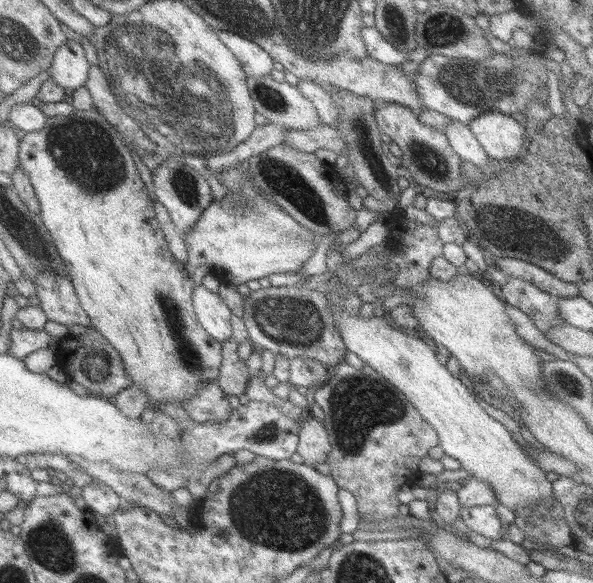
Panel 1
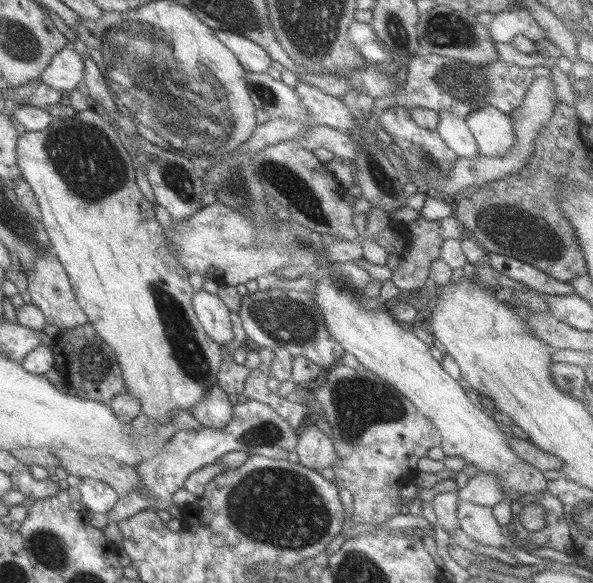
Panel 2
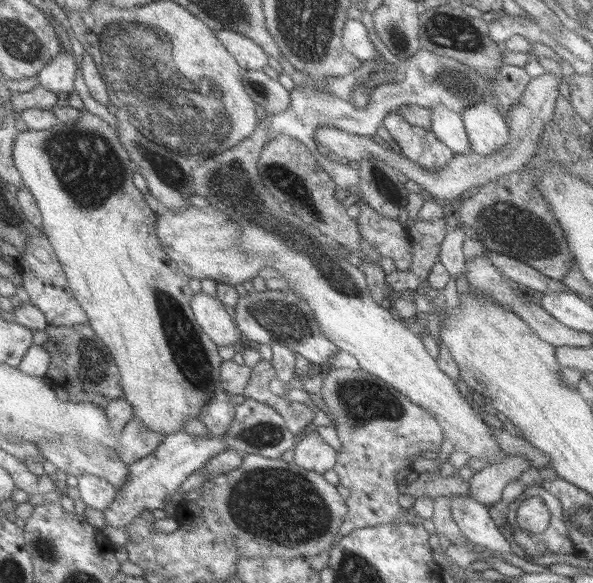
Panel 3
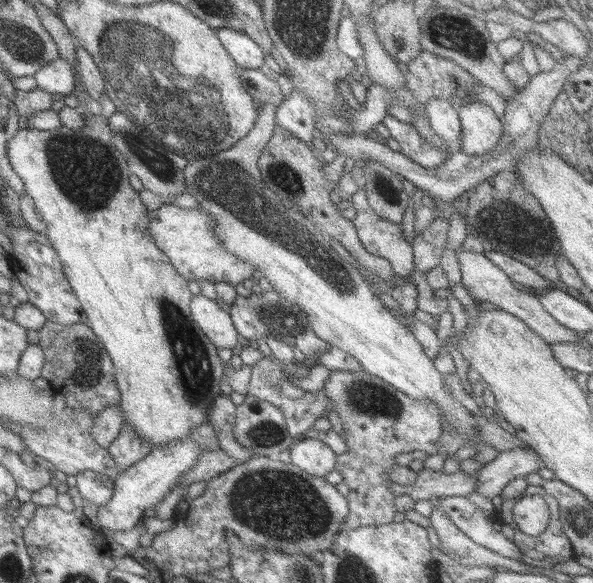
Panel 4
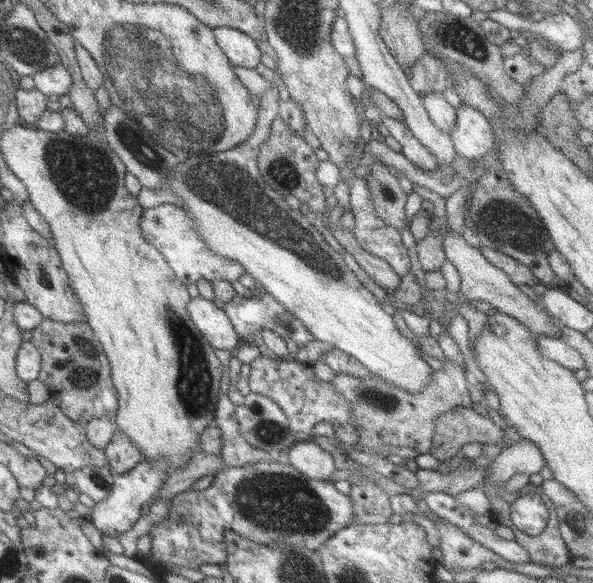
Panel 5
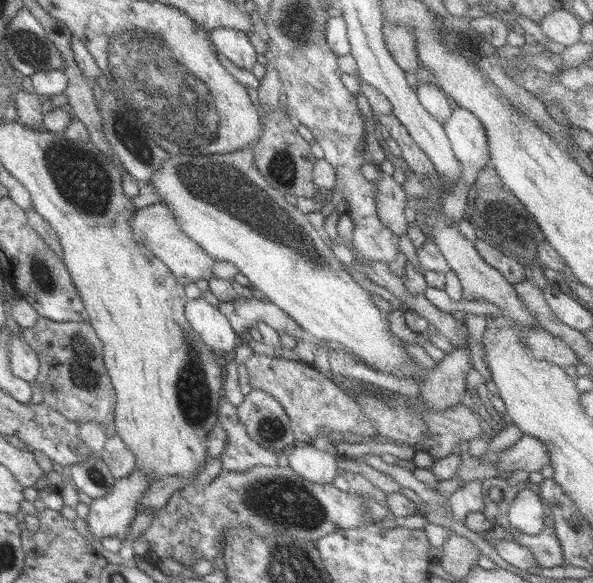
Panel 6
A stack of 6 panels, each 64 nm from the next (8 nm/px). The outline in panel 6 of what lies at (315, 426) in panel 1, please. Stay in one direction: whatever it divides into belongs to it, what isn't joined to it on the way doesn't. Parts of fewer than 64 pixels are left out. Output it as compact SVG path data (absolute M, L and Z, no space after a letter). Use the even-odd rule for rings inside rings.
M296 443L286 453L289 464L287 468L311 484L331 485L335 476L339 474L333 456L314 448L310 443Z

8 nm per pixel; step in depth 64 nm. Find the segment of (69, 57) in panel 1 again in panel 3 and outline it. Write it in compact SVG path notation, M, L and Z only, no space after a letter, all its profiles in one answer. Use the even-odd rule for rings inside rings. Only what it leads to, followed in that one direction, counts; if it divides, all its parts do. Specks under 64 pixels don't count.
M69 52L59 53L41 68L41 71L36 75L36 80L38 85L51 92L70 93L73 90L76 72L77 66L72 54Z

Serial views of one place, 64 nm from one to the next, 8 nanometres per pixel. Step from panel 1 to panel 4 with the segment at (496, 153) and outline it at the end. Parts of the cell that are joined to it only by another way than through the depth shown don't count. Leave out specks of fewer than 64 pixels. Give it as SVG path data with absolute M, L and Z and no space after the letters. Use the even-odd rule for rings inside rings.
M473 102L461 105L456 113L459 119L459 147L457 151L480 155L489 152L503 141L502 124L489 104Z

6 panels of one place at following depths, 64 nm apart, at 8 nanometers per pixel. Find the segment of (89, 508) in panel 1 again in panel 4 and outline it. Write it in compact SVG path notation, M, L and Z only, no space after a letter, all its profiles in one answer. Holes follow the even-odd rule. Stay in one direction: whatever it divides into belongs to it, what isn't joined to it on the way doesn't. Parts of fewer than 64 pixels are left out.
M83 471L75 476L75 488L81 499L96 507L101 507L109 501L113 486L110 479L93 471Z

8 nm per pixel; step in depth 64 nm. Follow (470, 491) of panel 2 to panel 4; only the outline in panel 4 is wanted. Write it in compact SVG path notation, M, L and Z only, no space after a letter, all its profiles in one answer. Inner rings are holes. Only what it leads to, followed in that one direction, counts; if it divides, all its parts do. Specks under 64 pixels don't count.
M530 447L499 452L476 472L474 492L495 501L510 481L537 472L539 462L538 456Z

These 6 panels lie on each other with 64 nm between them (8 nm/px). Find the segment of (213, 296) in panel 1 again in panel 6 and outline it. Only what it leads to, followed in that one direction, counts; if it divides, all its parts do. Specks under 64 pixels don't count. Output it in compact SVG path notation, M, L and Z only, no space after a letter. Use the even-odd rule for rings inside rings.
M200 297L188 299L184 304L183 314L189 326L211 352L229 352L243 340L217 307Z

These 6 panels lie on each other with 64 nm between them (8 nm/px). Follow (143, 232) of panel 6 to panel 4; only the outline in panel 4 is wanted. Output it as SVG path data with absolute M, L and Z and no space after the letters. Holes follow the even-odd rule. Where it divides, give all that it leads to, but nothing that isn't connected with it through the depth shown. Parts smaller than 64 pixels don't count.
M162 204L159 208L153 211L148 211L148 231L152 241L156 244L160 251L169 259L171 266L179 277L187 281L207 280L209 283L223 282L231 287L242 283L243 280L255 275L254 266L251 263L245 262L242 258L231 254L224 249L220 243L214 224L207 213L203 209L186 209L177 207L176 205Z

